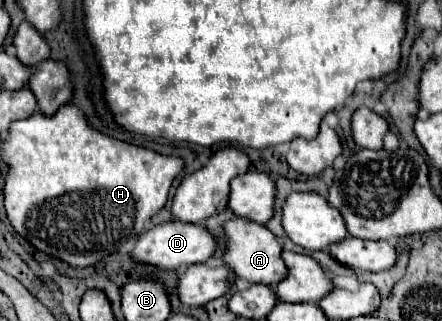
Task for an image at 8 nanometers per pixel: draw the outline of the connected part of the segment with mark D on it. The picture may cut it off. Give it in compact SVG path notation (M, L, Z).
M170 220L164 224L158 224L144 232L138 238L138 244L132 250L132 256L138 262L146 262L152 266L158 266L162 270L178 270L180 266L188 264L198 264L206 262L218 248L218 240L210 234L210 230L202 224L190 224L190 222L180 222L180 220Z

